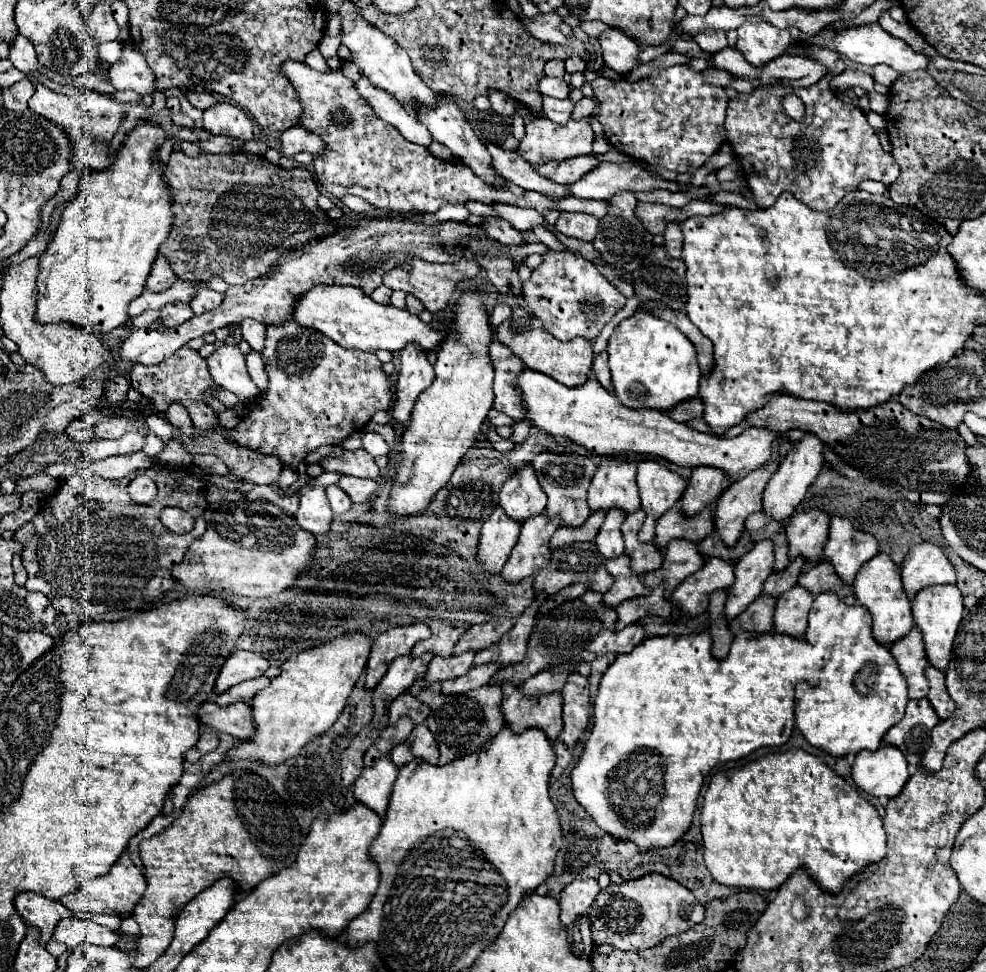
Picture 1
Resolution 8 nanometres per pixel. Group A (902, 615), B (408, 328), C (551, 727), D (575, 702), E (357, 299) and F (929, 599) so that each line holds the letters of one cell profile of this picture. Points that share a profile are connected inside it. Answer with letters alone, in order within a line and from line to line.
A
B E
C
D
F

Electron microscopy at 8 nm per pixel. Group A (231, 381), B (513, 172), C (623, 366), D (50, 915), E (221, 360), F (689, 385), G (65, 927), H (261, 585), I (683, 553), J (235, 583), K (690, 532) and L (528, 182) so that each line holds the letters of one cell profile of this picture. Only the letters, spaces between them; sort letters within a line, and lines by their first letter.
A E
B L
C F
D
G
H J
I
K

